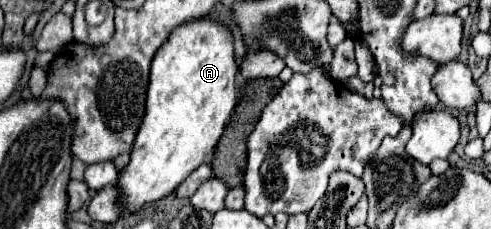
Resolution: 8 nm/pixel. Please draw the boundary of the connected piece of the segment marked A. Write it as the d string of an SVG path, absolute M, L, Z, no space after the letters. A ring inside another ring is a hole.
M202 16L174 28L166 44L156 52L150 68L146 98L146 118L138 130L138 140L130 152L130 164L118 176L118 188L126 200L126 212L134 212L148 202L156 202L178 188L178 184L202 164L220 140L236 106L236 74L232 28L222 20Z

